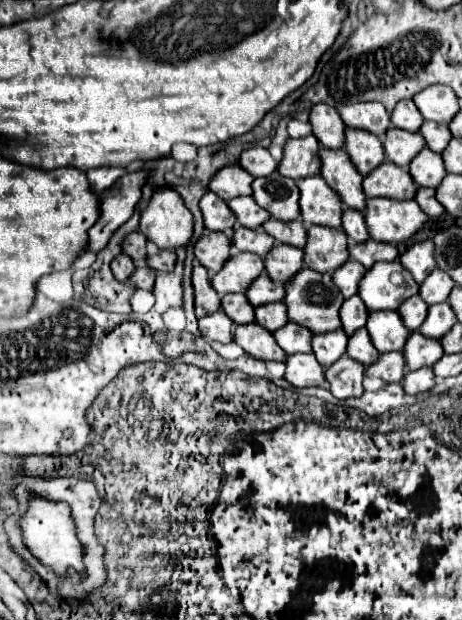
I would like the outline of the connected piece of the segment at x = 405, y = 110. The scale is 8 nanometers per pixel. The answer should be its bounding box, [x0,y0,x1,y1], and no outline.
[391,100,423,132]

